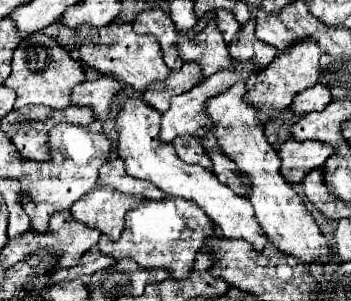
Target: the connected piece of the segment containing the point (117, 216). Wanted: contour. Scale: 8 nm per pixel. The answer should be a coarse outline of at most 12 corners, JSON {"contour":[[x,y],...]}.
{"contour":[[96,187],[70,211],[78,221],[116,241],[124,215],[138,201]]}

